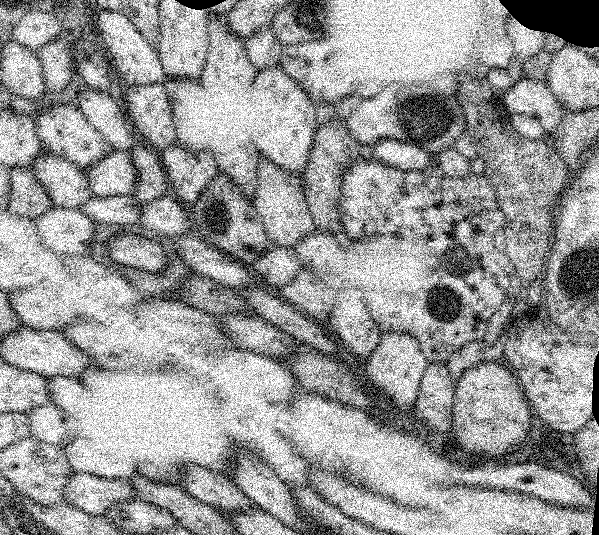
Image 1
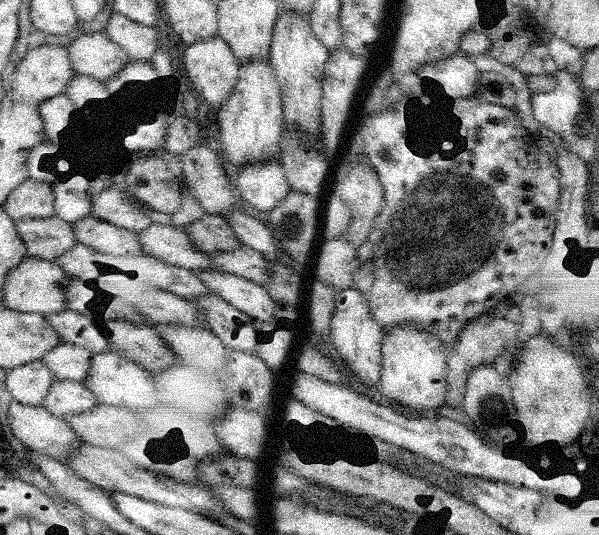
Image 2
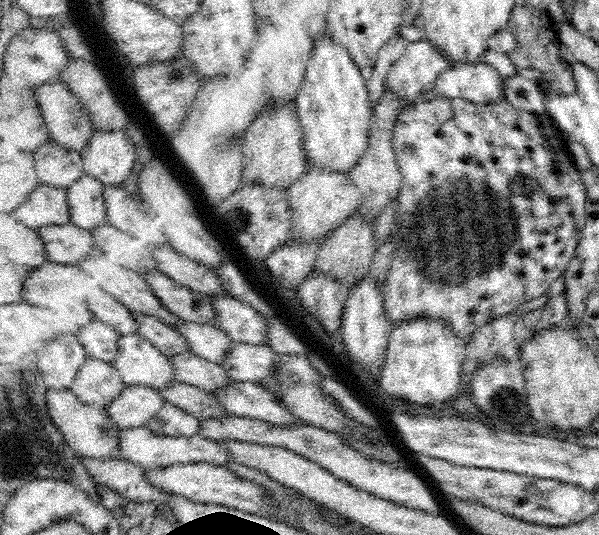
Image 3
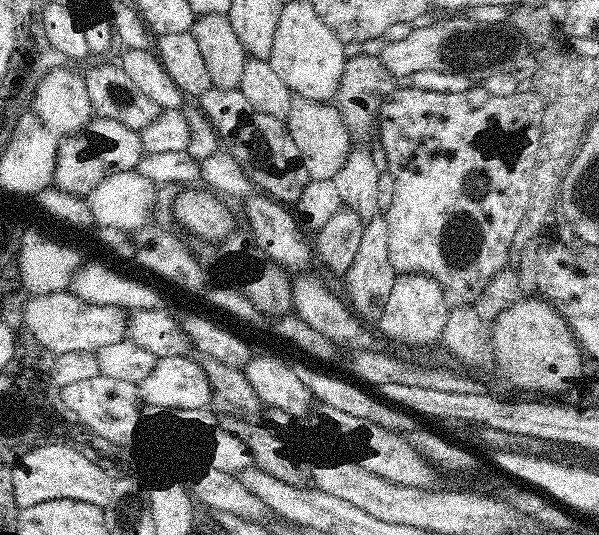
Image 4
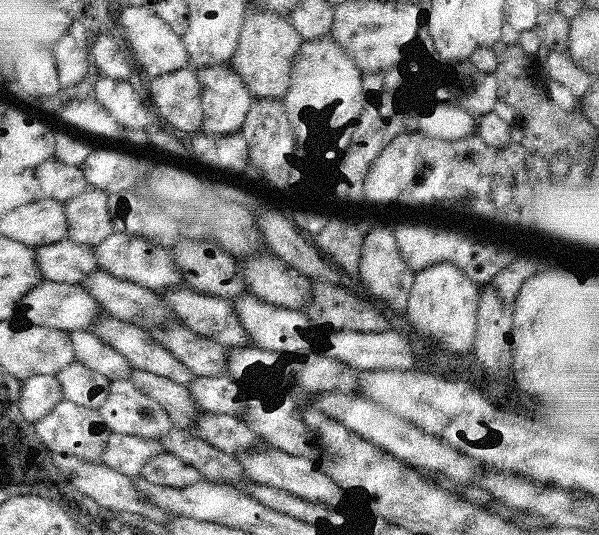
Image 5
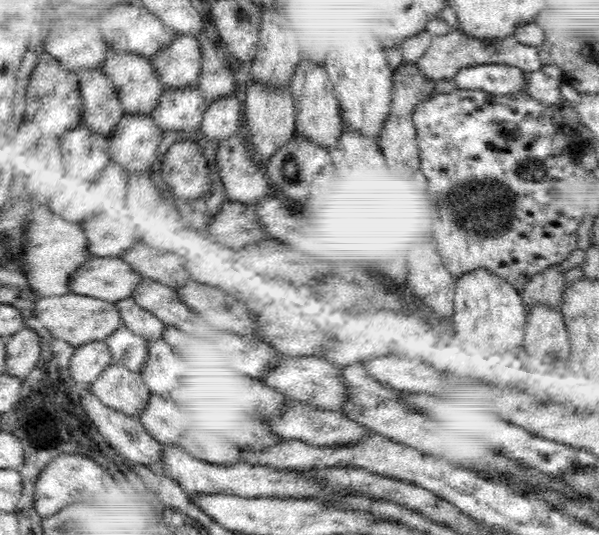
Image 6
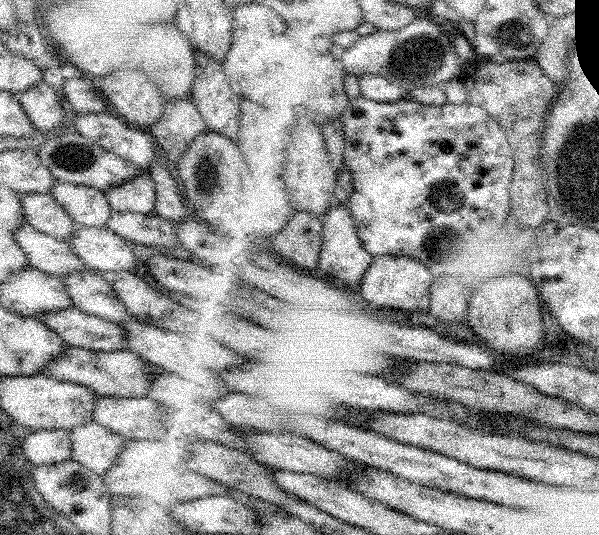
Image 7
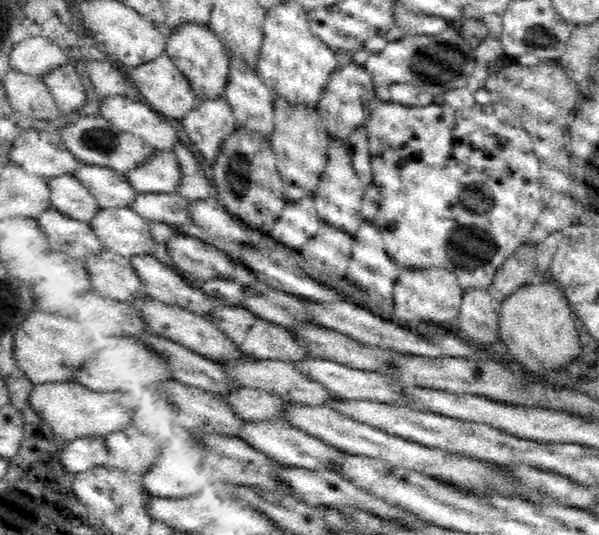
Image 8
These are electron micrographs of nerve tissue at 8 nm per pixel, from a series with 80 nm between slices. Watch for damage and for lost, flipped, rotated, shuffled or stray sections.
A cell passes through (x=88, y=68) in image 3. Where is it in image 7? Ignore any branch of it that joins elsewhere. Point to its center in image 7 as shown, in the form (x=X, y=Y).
(x=87, y=207)

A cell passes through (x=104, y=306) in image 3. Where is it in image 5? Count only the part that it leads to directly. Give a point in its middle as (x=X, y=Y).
(x=89, y=350)

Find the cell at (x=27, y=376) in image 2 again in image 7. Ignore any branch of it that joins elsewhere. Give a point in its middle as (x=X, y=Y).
(x=41, y=447)

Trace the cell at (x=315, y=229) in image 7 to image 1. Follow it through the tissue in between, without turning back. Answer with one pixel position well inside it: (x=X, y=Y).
(x=312, y=296)

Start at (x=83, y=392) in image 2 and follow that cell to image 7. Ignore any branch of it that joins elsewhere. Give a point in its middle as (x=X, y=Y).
(x=76, y=493)

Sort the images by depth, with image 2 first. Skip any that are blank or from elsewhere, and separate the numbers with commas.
2, 3, 6, 5, 1, 4, 8, 7

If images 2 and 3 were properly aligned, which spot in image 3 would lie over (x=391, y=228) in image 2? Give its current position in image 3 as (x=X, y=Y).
(x=403, y=220)

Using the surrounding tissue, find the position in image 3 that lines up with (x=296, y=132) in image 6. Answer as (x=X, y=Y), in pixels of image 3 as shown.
(x=248, y=165)

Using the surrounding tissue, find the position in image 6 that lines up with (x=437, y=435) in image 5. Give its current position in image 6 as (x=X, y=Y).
(x=510, y=394)

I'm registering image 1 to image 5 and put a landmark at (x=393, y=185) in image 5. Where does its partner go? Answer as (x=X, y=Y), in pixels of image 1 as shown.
(x=364, y=209)

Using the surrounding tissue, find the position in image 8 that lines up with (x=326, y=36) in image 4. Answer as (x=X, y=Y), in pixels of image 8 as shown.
(x=315, y=52)

